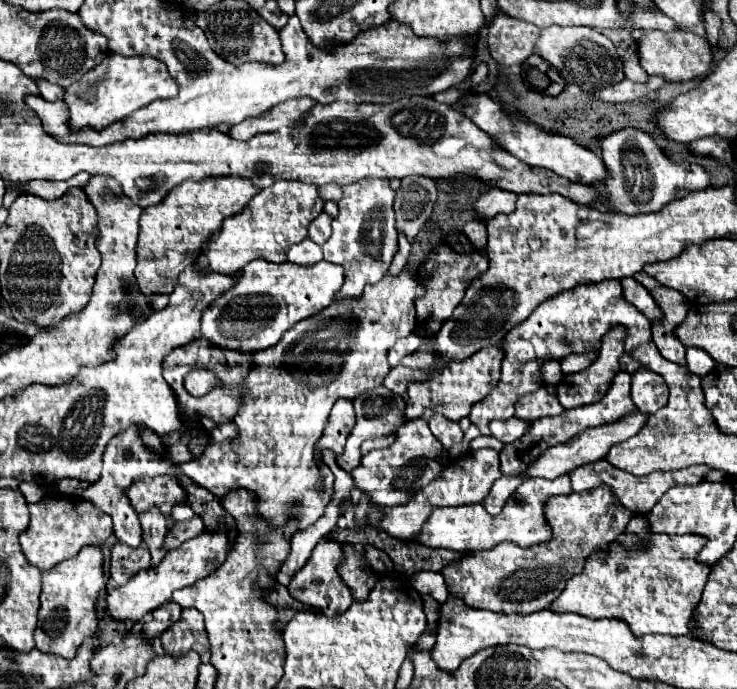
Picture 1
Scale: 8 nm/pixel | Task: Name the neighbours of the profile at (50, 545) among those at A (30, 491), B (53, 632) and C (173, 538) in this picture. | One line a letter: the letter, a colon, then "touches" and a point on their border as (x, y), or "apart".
A: touches (39, 500)
B: touches (73, 556)
C: apart

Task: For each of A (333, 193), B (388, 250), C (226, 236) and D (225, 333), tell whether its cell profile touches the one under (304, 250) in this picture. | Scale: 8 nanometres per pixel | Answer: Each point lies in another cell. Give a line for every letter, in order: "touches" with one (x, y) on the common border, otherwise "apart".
A: apart
B: touches (322, 251)
C: touches (292, 245)
D: touches (303, 264)

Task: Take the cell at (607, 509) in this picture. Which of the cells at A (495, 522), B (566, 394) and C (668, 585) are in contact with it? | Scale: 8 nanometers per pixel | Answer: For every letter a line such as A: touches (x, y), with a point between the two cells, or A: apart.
A: touches (537, 544)
B: apart
C: touches (583, 567)

